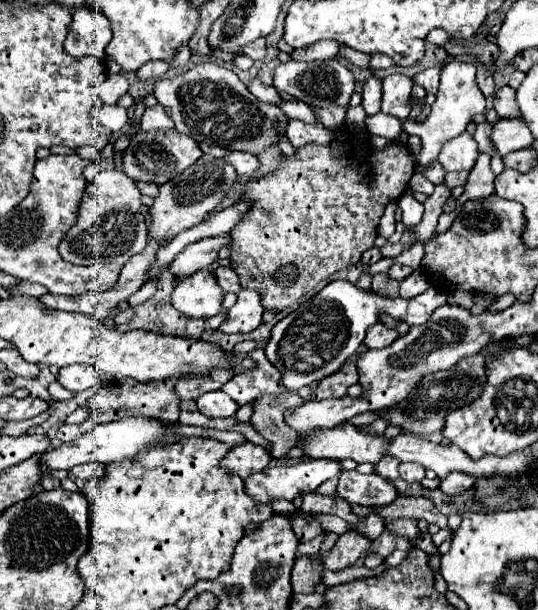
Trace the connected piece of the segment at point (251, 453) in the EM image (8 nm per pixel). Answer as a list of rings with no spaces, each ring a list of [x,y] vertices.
[[[245,443],[245,445],[233,447],[233,449],[221,459],[223,469],[227,469],[229,473],[239,475],[241,479],[249,477],[251,473],[263,471],[269,463],[271,463],[271,455],[269,455],[263,447],[253,445],[253,443]]]

